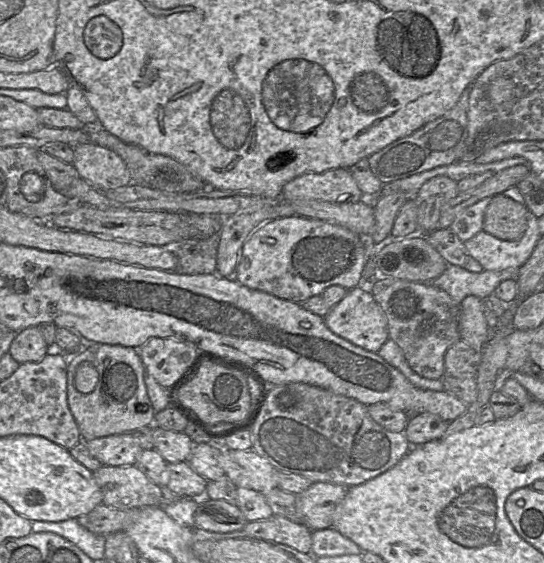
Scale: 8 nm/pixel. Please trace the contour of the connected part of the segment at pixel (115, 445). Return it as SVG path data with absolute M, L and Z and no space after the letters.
M131 433L110 435L85 442L89 452L103 466L135 465L143 451Z

